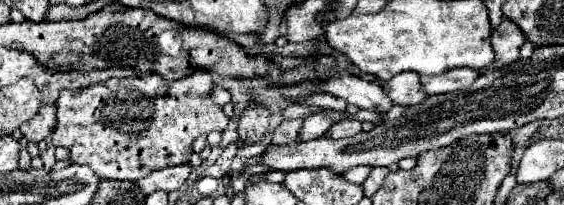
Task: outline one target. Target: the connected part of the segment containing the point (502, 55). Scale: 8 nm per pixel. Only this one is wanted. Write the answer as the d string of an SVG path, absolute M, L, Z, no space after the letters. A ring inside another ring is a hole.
M502 18L500 26L492 32L492 46L496 50L496 62L488 66L488 70L496 70L502 66L508 66L518 60L520 46L526 42L524 34L520 34L520 26L514 22L508 22L508 18Z

